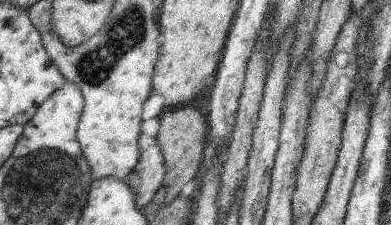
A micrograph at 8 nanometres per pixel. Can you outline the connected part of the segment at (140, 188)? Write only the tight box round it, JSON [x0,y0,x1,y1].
[124,133,166,209]

